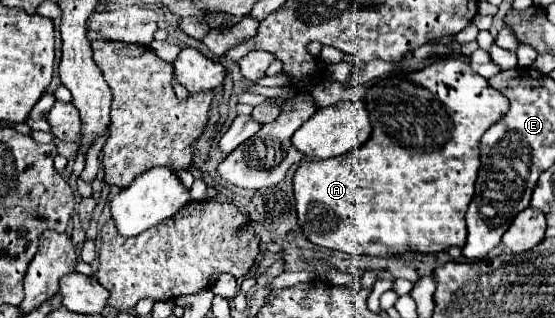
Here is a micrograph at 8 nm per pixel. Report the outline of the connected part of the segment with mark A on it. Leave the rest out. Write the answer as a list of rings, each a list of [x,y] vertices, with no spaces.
[[[440,57],[440,59],[436,59],[434,63],[430,63],[428,67],[420,69],[420,71],[394,73],[394,75],[378,79],[366,93],[366,111],[370,115],[372,135],[362,147],[358,147],[358,149],[354,149],[346,155],[340,155],[336,159],[304,161],[294,173],[294,199],[296,199],[298,223],[300,223],[306,239],[320,245],[320,247],[328,247],[328,249],[348,253],[350,257],[362,257],[362,255],[386,257],[386,255],[402,255],[406,251],[438,253],[438,251],[446,251],[454,245],[464,247],[464,243],[466,243],[464,215],[466,215],[466,209],[472,201],[476,173],[478,173],[478,167],[480,167],[478,145],[480,145],[482,133],[486,133],[486,129],[492,127],[508,111],[508,99],[500,91],[490,87],[490,83],[482,75],[478,75],[464,57]]]

